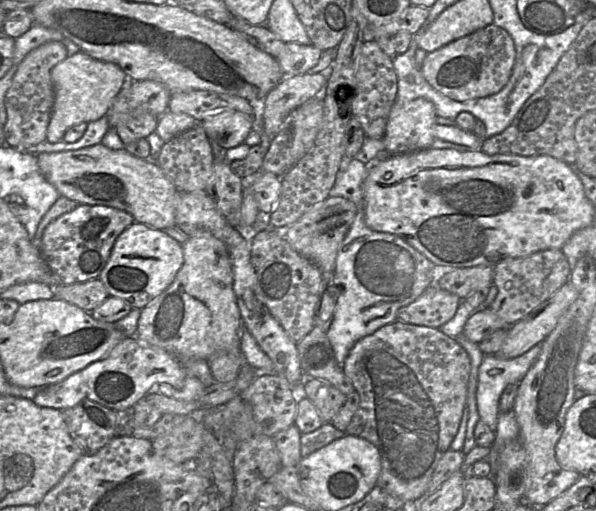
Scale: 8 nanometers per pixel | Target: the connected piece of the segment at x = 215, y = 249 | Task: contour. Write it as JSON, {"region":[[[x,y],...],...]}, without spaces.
{"region":[[[202,231],[197,233],[196,235],[187,238],[187,241],[183,245],[183,254],[184,262],[181,269],[178,271],[174,281],[159,296],[157,296],[145,308],[142,309],[138,320],[135,337],[146,345],[159,347],[171,353],[182,364],[184,364],[187,361],[208,360],[210,356],[219,351],[226,351],[232,354],[241,353],[240,329],[242,327],[242,318],[237,305],[236,296],[233,290],[234,275],[230,255],[226,245],[221,240],[213,236],[210,232]]]}

